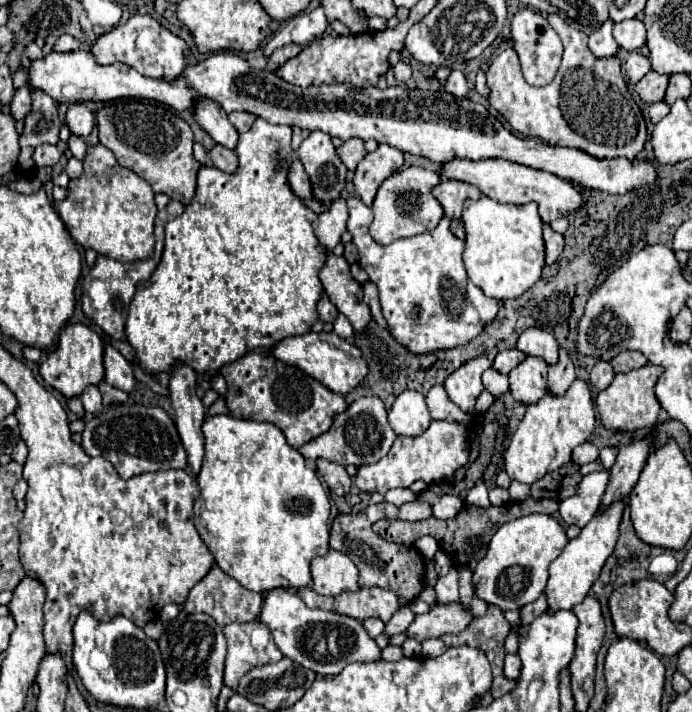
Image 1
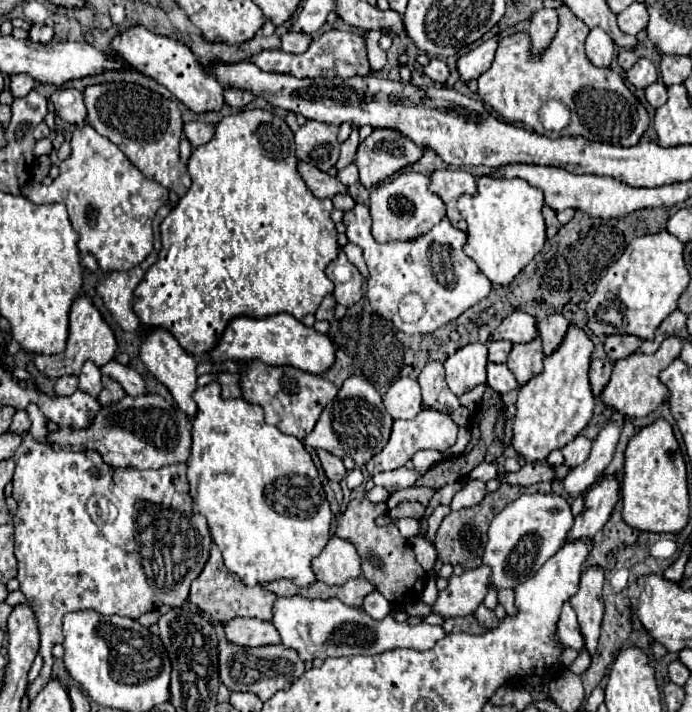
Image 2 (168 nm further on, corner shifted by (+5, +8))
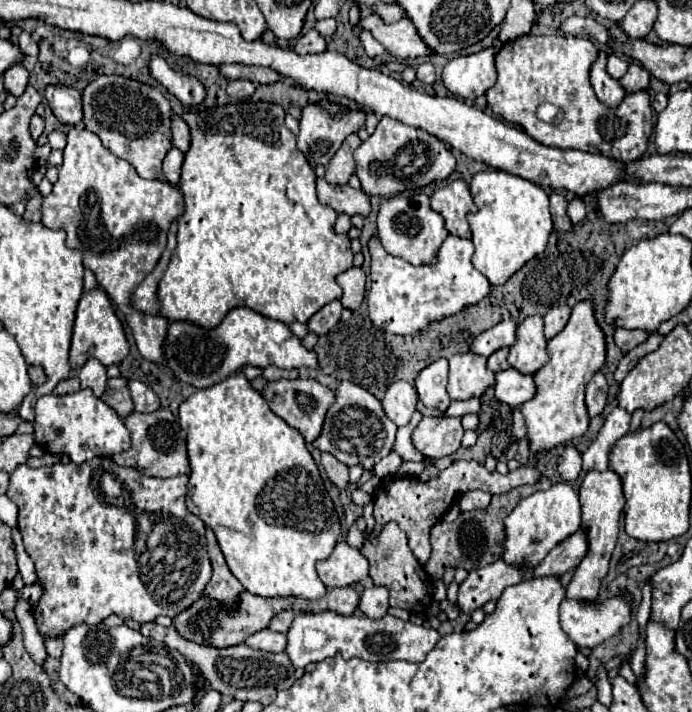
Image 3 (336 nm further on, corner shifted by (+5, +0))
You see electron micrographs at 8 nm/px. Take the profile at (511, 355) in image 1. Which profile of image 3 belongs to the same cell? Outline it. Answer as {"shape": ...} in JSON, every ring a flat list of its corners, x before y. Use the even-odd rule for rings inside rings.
{"shape":[[501,347,499,351,495,351,495,353,489,357,487,367,489,367,491,371,495,371,495,373,509,369,511,365,509,365,509,361,507,361,507,355,509,355,509,349,507,349,507,347]]}

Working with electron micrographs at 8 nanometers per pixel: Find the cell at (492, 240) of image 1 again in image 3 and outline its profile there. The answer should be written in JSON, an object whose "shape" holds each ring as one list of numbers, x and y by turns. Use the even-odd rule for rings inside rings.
{"shape":[[505,171,475,173,469,191,477,205,477,213,467,215,475,245,473,265,491,285,503,285,529,259,545,251,547,239,553,231,549,195,543,187]]}

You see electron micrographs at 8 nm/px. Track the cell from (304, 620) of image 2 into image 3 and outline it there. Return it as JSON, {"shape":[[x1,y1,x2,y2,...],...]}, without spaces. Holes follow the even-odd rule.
{"shape":[[321,611,321,613,307,613,295,617,289,633,289,645,287,655,293,663,293,667,307,667,309,663,323,661,327,657,333,657,335,653,341,653,345,659,361,657,365,661,423,661,427,653,437,645,439,633,435,629,427,629,423,625,415,625,409,621,403,621,393,615,385,615,381,619,369,619,365,615,339,615,333,611]]}

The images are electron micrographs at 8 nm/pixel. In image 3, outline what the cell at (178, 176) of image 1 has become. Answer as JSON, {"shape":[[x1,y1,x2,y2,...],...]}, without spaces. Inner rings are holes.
{"shape":[[99,75,95,81,91,81,85,89,83,89,83,123,85,129,93,131,101,143,115,153,117,157,129,161,137,173,143,179,161,179,165,181,163,173,161,173,161,163,167,155,167,151,173,147,171,145,171,107,169,101,163,97,161,91,157,91,155,87,129,79,129,77,121,77,121,75]]}

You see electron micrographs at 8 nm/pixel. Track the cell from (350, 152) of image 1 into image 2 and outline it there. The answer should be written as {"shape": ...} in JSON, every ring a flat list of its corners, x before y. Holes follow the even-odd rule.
{"shape":[[353,129,349,139,345,143,341,143,341,155,339,155,339,161,337,161,335,169,343,169,343,167,351,165,357,149,359,149,359,129]]}

